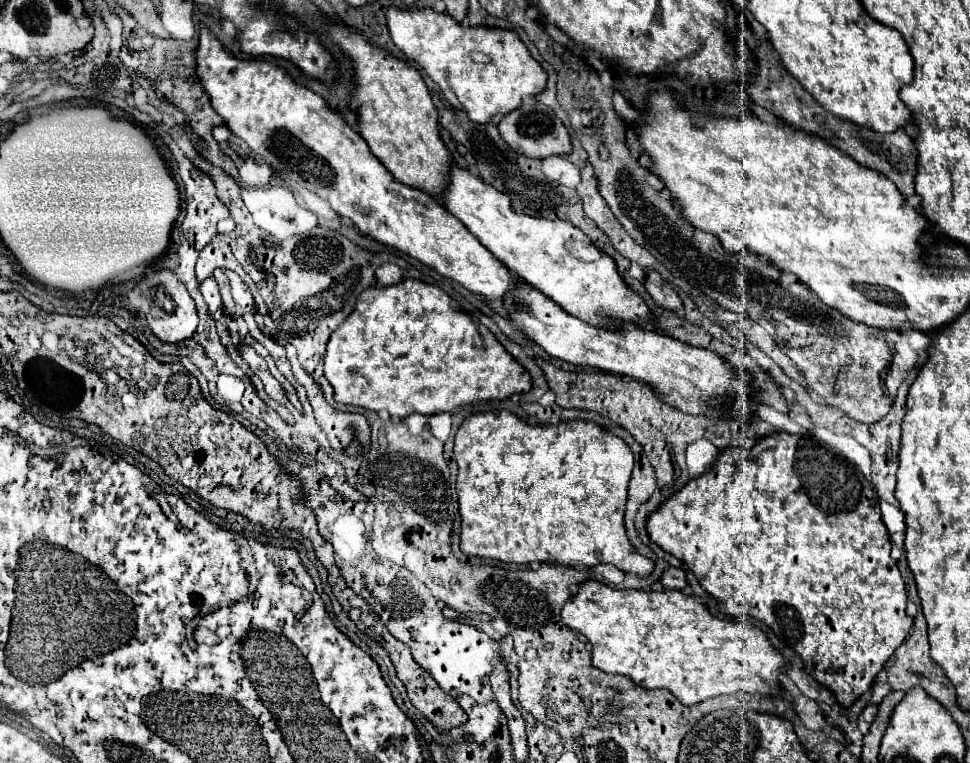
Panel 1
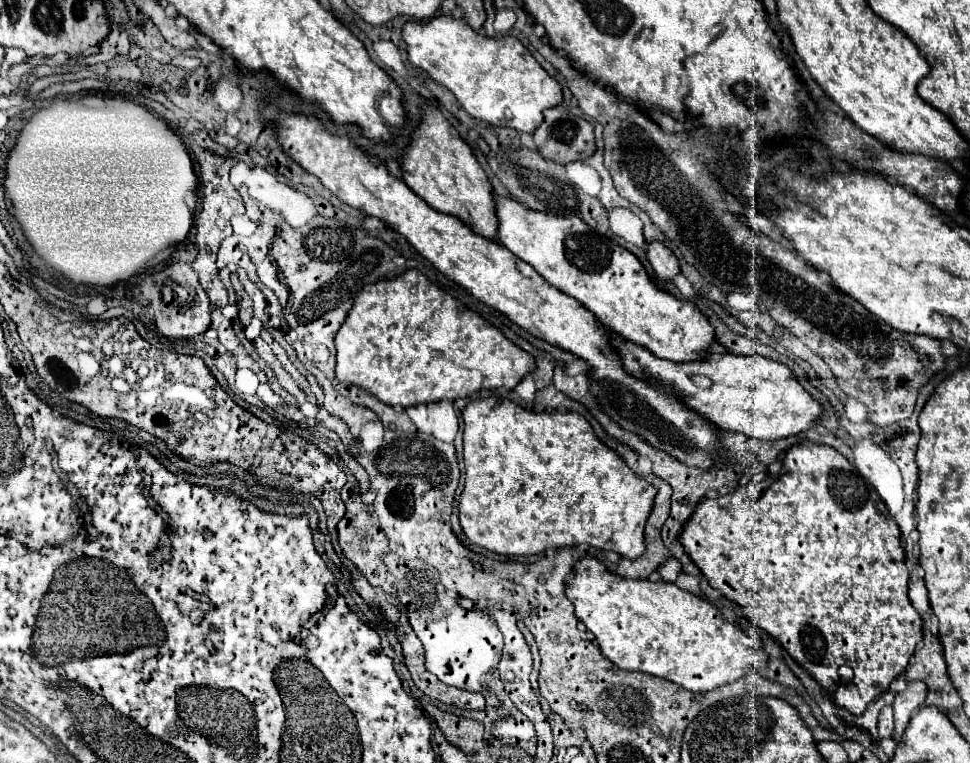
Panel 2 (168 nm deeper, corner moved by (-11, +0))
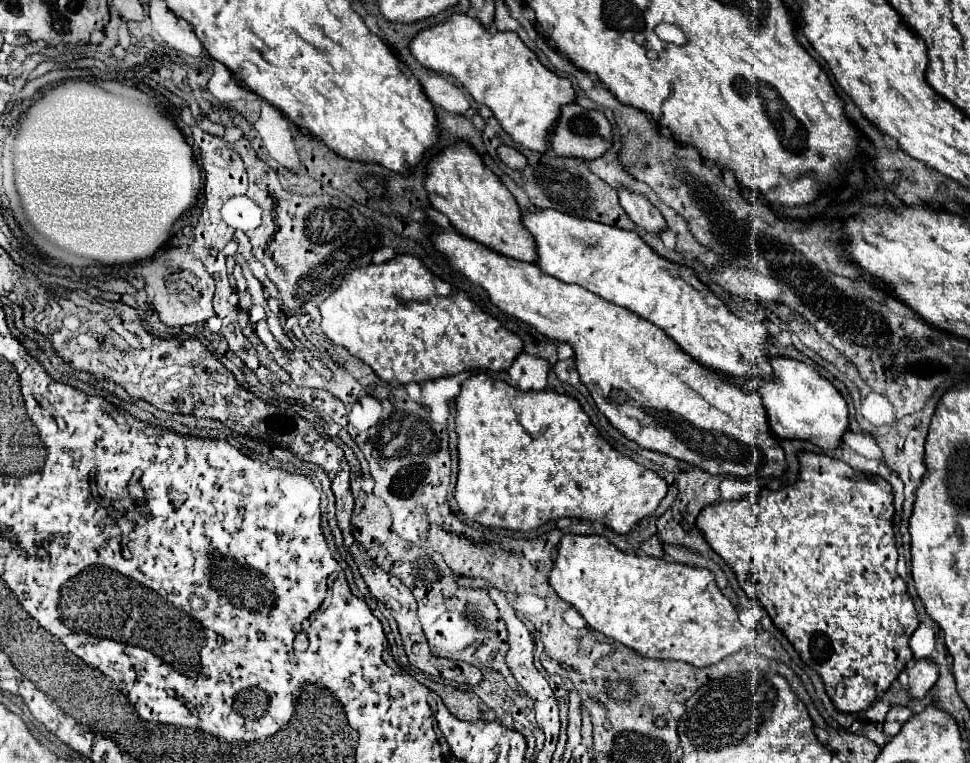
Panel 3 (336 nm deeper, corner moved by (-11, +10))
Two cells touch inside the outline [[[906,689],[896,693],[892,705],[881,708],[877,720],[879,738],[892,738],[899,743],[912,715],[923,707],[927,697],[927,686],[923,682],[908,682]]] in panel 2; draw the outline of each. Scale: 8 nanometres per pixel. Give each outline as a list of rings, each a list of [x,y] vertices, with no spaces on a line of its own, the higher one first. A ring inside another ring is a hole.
[[[912,681],[907,685],[903,692],[896,693],[892,703],[894,731],[891,738],[896,743],[900,742],[908,721],[923,707],[927,697],[927,686],[923,682]]]
[[[892,705],[881,708],[879,718],[877,720],[877,730],[879,738],[890,738],[894,731],[894,718]]]

